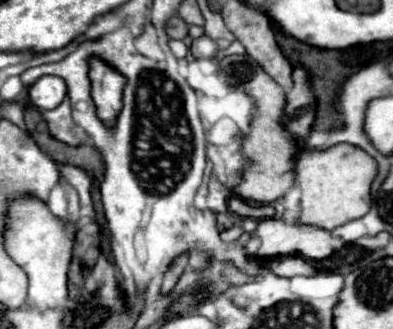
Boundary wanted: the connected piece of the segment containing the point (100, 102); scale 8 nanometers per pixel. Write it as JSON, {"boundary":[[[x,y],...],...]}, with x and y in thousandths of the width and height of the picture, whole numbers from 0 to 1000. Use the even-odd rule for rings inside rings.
{"boundary":[[[254,173],[224,179],[224,240],[234,258],[234,301],[244,319],[244,350],[270,386],[295,386],[295,362],[310,325],[316,252],[326,252],[321,228],[295,216],[280,191]]]}

